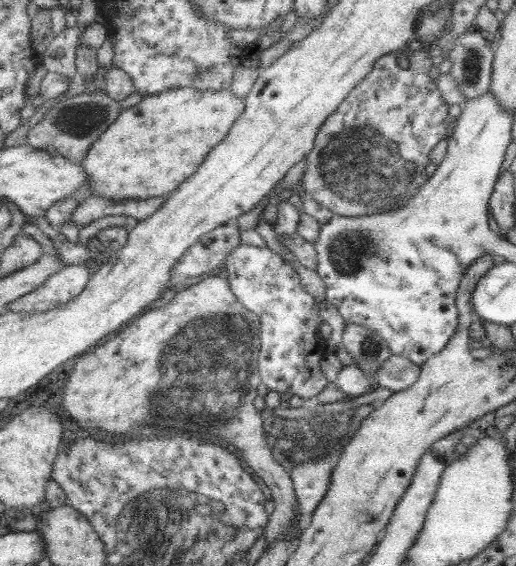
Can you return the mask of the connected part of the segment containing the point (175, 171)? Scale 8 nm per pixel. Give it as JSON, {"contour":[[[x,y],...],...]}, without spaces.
{"contour":[[[187,87],[144,97],[139,104],[123,111],[119,120],[101,136],[91,148],[87,159],[82,162],[89,174],[93,194],[113,201],[147,200],[155,195],[173,195],[199,171],[210,153],[227,139],[235,123],[246,113],[246,107],[246,101],[239,98],[232,89],[205,91]]]}

